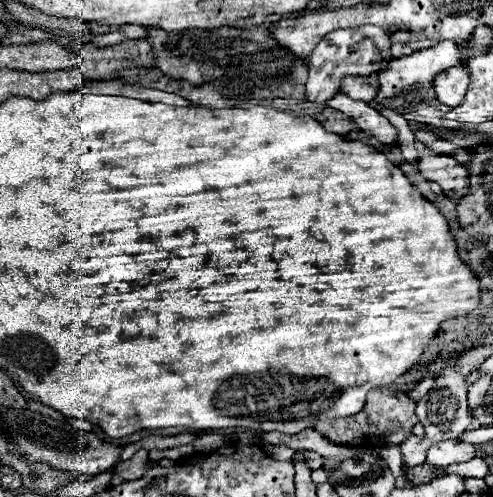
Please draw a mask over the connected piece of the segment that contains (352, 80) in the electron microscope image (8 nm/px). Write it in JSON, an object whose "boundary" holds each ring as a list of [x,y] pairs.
{"boundary":[[[348,77],[344,79],[342,91],[352,99],[372,101],[378,91],[378,77]]]}

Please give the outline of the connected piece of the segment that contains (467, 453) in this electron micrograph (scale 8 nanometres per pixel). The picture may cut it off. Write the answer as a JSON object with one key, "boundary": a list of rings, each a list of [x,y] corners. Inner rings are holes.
{"boundary":[[[458,439],[440,441],[428,449],[426,463],[428,465],[450,465],[450,463],[464,463],[476,457],[476,447],[470,443],[462,443]]]}

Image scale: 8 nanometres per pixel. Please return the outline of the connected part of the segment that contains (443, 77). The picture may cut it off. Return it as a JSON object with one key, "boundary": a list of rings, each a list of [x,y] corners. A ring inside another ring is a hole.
{"boundary":[[[462,65],[446,69],[444,73],[438,73],[434,81],[436,99],[448,107],[456,107],[464,99],[468,81],[470,81],[468,71]]]}

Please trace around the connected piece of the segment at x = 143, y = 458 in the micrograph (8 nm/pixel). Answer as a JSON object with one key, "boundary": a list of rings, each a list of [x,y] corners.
{"boundary":[[[140,449],[140,451],[134,453],[132,459],[128,459],[128,461],[120,461],[120,463],[116,465],[114,473],[120,475],[122,479],[126,479],[126,481],[140,479],[140,477],[144,477],[144,471],[146,471],[148,463],[150,463],[148,451],[146,451],[146,449]]]}

